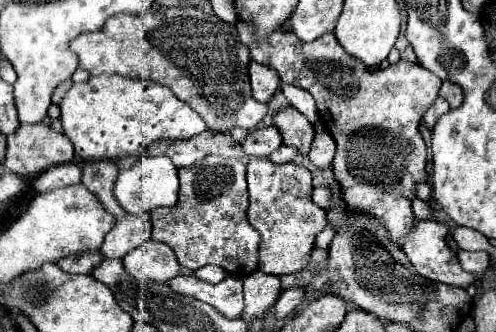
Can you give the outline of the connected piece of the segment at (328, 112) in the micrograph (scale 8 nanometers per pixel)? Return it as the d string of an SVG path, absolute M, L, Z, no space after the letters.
M237 21L237 31L239 39L249 47L253 61L273 67L283 83L301 87L313 95L319 119L329 129L329 133L337 143L337 153L331 167L337 183L341 185L343 191L341 197L347 205L347 213L357 213L357 215L367 213L375 217L387 229L391 243L399 245L405 251L411 265L417 269L421 277L467 289L475 277L461 269L457 253L447 245L445 237L449 227L445 223L435 223L435 225L415 223L415 213L411 207L413 197L417 193L415 187L419 183L427 183L427 173L425 173L427 151L419 133L419 123L425 111L437 99L441 79L431 71L427 71L425 67L421 67L419 63L409 63L409 61L399 61L383 71L369 69L363 63L359 63L359 59L347 55L347 51L339 47L335 35L323 35L311 43L301 43L301 39L293 31L275 29L269 37L257 37L253 25L247 21Z

